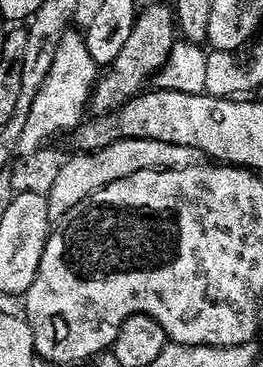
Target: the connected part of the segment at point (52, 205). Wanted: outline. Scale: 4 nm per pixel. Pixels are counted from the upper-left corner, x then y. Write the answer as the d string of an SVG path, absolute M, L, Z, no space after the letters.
M117 139L109 147L104 147L100 151L76 153L76 156L73 154L58 175L57 183L52 191L46 196L49 220L60 220L83 199L89 199L103 187L114 185L126 177L134 177L134 173L177 171L178 169L197 166L201 159L200 151L193 147L170 145L166 141L150 141L149 139Z

